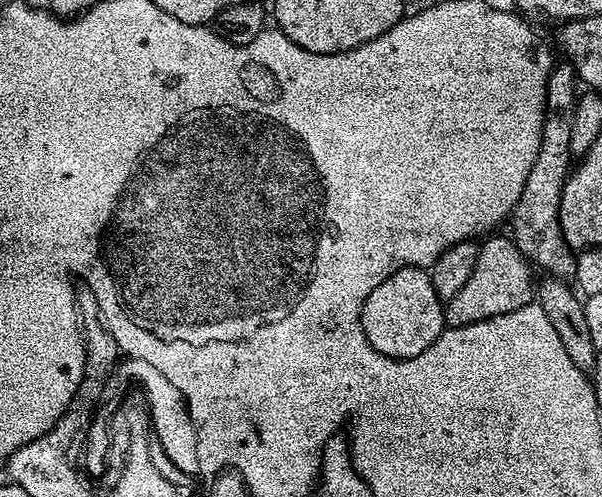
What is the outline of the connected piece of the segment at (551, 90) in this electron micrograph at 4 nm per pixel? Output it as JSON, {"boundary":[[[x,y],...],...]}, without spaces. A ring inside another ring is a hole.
{"boundary":[[[568,62],[555,63],[546,83],[546,121],[542,127],[540,154],[536,154],[536,162],[532,162],[532,170],[528,170],[528,182],[524,182],[524,190],[520,190],[520,198],[508,217],[509,231],[522,257],[530,261],[535,269],[543,268],[546,271],[543,273],[554,278],[570,278],[574,275],[576,252],[560,230],[560,202],[566,178],[572,172],[570,123],[579,88],[580,81],[574,67]]]}

